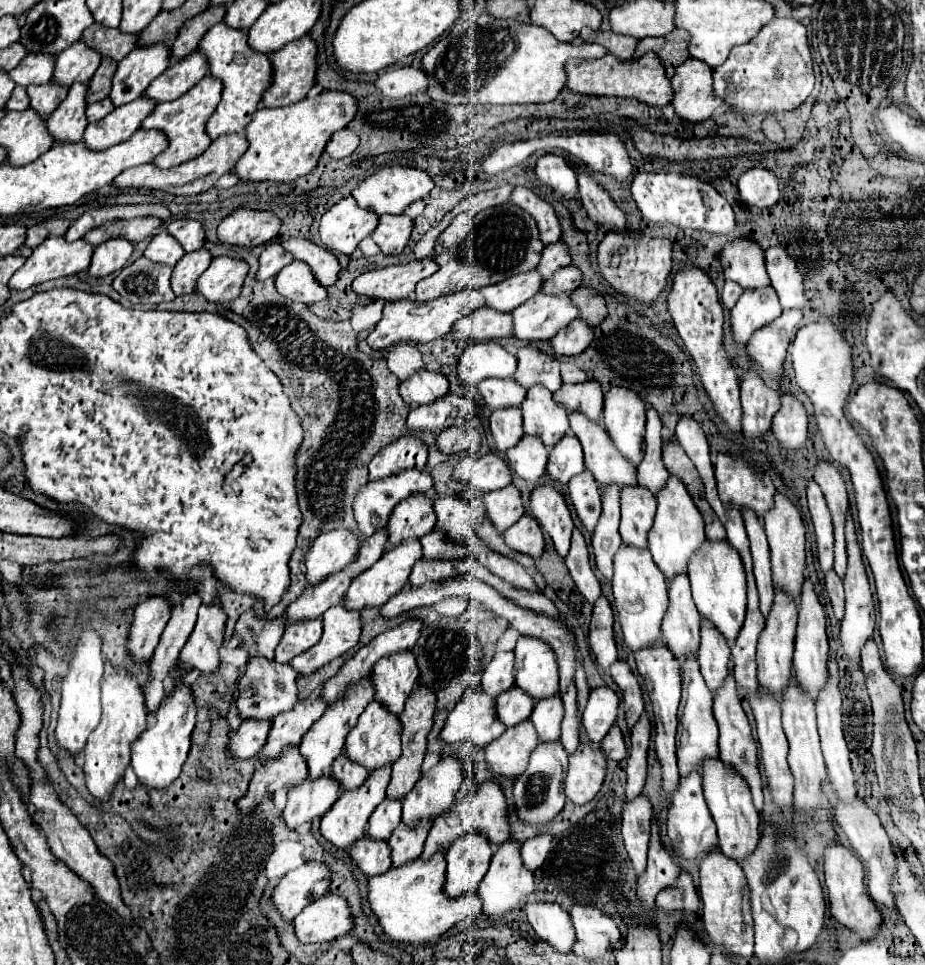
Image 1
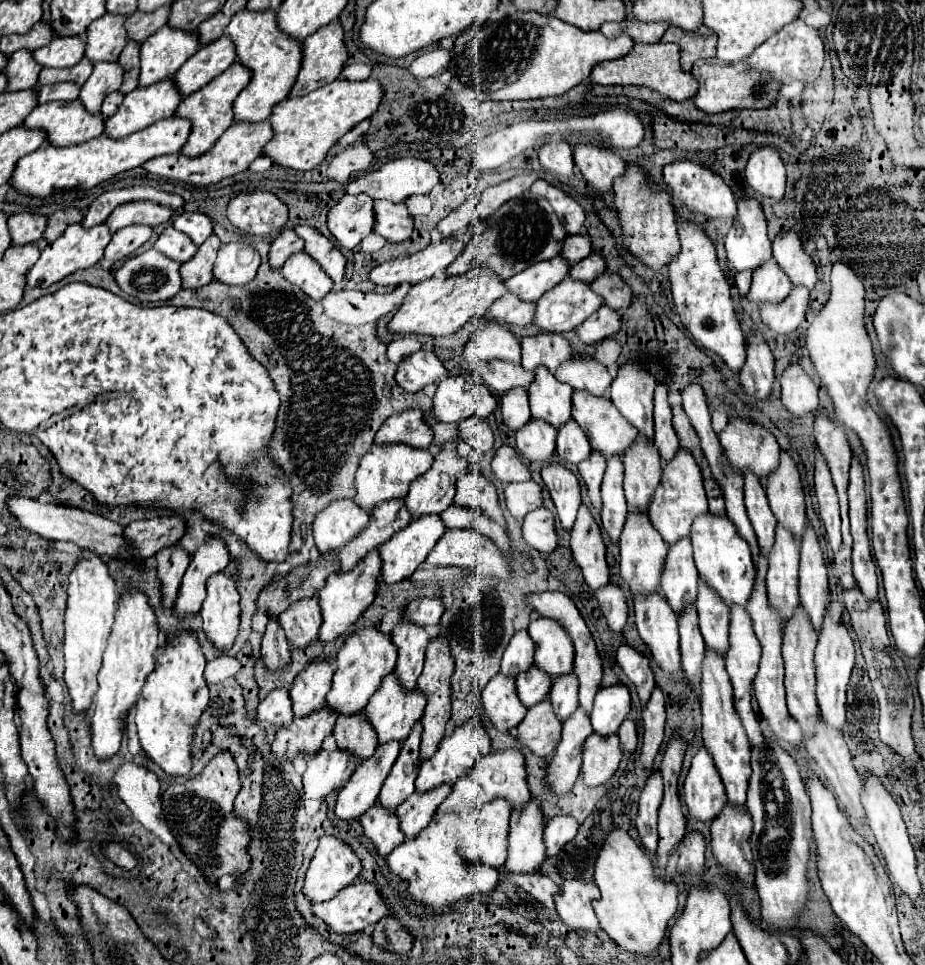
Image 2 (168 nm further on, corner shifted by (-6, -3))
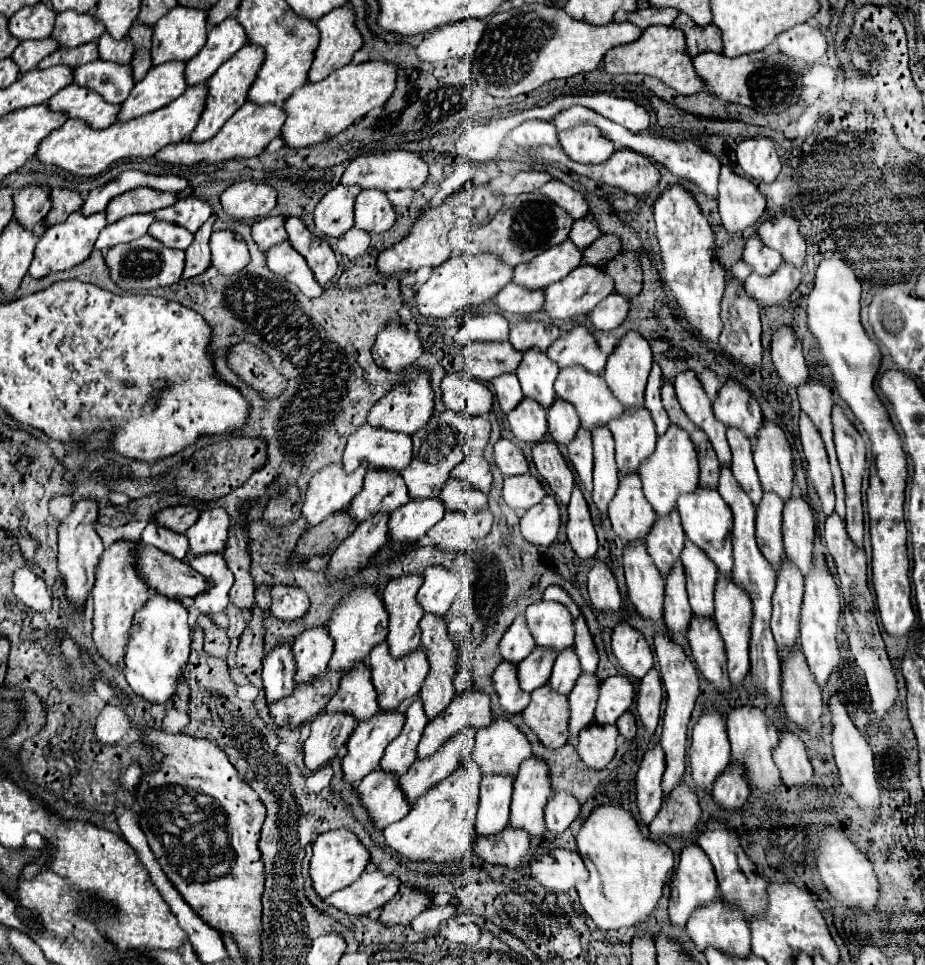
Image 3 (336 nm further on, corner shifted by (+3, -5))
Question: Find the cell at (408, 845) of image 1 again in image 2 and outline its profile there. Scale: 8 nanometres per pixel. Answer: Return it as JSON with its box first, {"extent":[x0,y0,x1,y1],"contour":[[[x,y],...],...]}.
{"extent":[397,786,451,838],"contour":[[[437,786],[435,790],[427,790],[427,794],[419,794],[417,790],[399,806],[397,814],[401,820],[401,830],[407,838],[415,838],[433,818],[439,804],[447,798],[451,786]]]}

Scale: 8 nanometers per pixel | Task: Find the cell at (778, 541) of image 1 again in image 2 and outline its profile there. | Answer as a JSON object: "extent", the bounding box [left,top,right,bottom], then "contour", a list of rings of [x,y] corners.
{"extent":[765,450,807,540],"contour":[[[781,450],[779,470],[775,470],[771,478],[767,478],[765,490],[777,522],[783,524],[787,530],[791,530],[795,540],[801,540],[801,534],[807,524],[803,486],[797,464],[785,450]]]}

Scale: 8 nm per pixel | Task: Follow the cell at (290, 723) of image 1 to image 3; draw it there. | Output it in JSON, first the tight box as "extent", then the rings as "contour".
{"extent":[292,628,332,684],"contour":[[[312,628],[300,634],[292,644],[292,656],[296,664],[294,684],[312,684],[326,672],[332,644],[326,636],[326,628]]]}

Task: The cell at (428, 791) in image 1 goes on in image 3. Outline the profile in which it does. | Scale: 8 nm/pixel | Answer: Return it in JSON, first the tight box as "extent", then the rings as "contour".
{"extent":[418,688,492,760],"contour":[[[470,688],[468,692],[452,700],[440,716],[428,722],[422,734],[422,740],[418,744],[418,760],[424,760],[436,754],[462,728],[474,726],[476,730],[482,730],[482,728],[488,728],[490,722],[492,722],[490,698]]]}

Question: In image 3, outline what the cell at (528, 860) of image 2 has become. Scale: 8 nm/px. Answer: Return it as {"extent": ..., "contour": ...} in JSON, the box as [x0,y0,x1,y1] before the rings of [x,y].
{"extent":[510,756,552,840],"contour":[[[532,756],[522,764],[518,780],[514,782],[510,826],[540,840],[544,836],[544,806],[548,796],[552,796],[548,768]]]}

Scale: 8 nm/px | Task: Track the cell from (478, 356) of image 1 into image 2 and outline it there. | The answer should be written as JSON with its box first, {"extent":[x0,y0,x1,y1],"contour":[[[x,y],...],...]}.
{"extent":[465,322,521,364],"contour":[[[487,322],[483,328],[473,332],[469,342],[465,344],[465,358],[471,364],[473,362],[489,362],[489,360],[495,360],[495,358],[519,364],[521,362],[521,344],[507,326],[499,326],[499,322]]]}

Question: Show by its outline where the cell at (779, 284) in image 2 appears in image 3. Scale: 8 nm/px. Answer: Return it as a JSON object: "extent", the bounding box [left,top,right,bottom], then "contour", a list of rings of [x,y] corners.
{"extent":[742,234,782,276],"contour":[[[756,234],[746,240],[742,260],[748,266],[752,266],[752,272],[756,272],[758,276],[772,276],[778,270],[778,266],[782,264],[782,258],[778,256],[778,252],[772,252],[770,248],[766,248],[758,240]]]}

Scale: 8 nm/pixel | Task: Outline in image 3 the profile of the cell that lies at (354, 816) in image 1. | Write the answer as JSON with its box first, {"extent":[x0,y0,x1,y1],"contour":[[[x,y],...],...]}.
{"extent":[342,714,404,786],"contour":[[[404,714],[374,716],[370,724],[358,724],[346,742],[346,756],[342,758],[344,782],[358,786],[364,776],[378,770],[378,760],[384,756],[386,746],[400,734],[404,726]]]}

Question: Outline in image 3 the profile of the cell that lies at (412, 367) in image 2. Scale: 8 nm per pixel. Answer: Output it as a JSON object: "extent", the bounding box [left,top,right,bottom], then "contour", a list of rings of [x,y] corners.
{"extent":[372,324,424,372],"contour":[[[388,324],[372,346],[374,362],[388,372],[402,372],[416,364],[424,354],[424,348],[416,334],[408,332],[406,326]]]}

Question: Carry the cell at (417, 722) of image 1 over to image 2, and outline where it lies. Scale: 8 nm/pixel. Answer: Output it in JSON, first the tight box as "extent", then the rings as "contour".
{"extent":[417,638,455,760],"contour":[[[431,638],[429,646],[427,646],[427,656],[425,656],[425,668],[419,676],[417,688],[423,690],[427,694],[427,706],[425,706],[425,714],[423,714],[423,738],[421,738],[421,760],[433,756],[433,752],[437,750],[437,744],[441,742],[441,738],[445,736],[445,726],[451,718],[451,674],[455,670],[449,646],[447,646],[447,638]]]}

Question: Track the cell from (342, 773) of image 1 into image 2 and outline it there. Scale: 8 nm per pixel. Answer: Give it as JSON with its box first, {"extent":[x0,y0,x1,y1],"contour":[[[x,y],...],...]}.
{"extent":[333,712,379,760],"contour":[[[365,712],[351,714],[351,718],[337,718],[333,738],[337,740],[339,748],[353,752],[359,760],[369,758],[379,744],[375,738],[375,730],[371,730],[371,724],[367,722]]]}

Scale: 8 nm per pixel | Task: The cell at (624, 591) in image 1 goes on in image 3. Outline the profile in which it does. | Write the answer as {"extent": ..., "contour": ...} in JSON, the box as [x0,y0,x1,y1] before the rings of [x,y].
{"extent":[608,476,656,542],"contour":[[[622,476],[618,492],[608,508],[612,528],[624,542],[644,542],[656,516],[642,496],[642,482],[638,476]]]}

